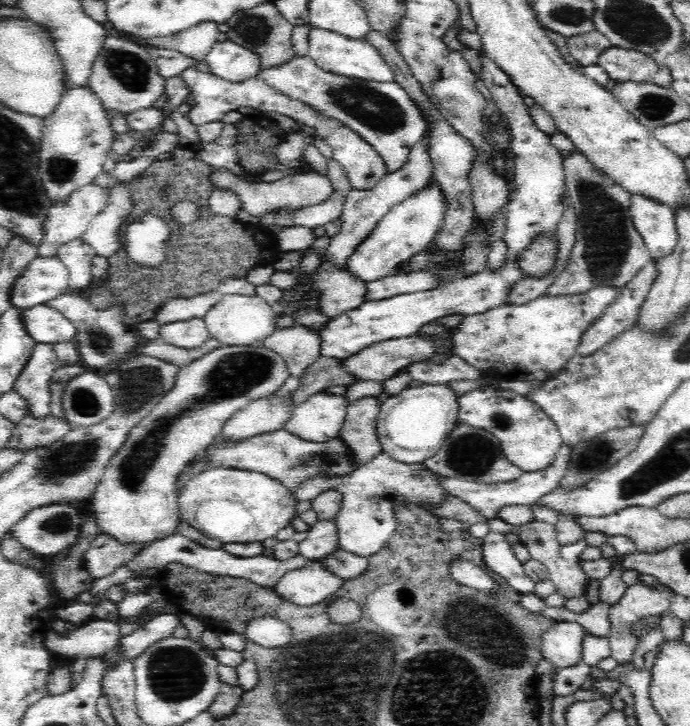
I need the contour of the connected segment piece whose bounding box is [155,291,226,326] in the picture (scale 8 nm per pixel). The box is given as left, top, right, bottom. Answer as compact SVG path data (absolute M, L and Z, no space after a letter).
M210 292L196 298L172 298L156 313L155 320L164 326L176 321L204 318L216 304L224 300L224 292Z

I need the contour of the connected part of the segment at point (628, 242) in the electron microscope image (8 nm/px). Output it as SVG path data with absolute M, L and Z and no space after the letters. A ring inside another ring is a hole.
M578 152L566 159L565 172L566 193L577 216L576 241L564 270L541 296L555 299L558 296L586 296L598 289L625 288L653 261L631 215L633 194Z

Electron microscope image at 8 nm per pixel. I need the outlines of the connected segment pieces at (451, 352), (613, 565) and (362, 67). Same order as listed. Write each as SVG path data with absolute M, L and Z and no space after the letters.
M432 321L423 325L417 332L417 338L432 344L433 352L424 357L421 362L429 367L440 367L456 359L455 328Z
M617 554L615 556L608 556L606 561L610 563L610 568L607 573L600 578L599 587L599 602L608 605L614 605L619 600L624 598L624 594L628 590L629 586L624 579L624 574L626 574L627 556L624 554Z
M311 28L310 55L318 68L335 76L372 82L394 81L392 69L386 65L380 52L370 43L349 40L329 31Z

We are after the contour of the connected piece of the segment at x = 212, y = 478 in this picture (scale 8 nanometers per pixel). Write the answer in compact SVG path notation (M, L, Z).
M212 468L196 476L184 491L179 494L179 513L185 525L190 525L208 538L218 539L226 543L262 543L268 538L277 538L286 528L291 528L293 521L299 517L299 500L294 490L284 485L280 480L261 472L232 468Z

